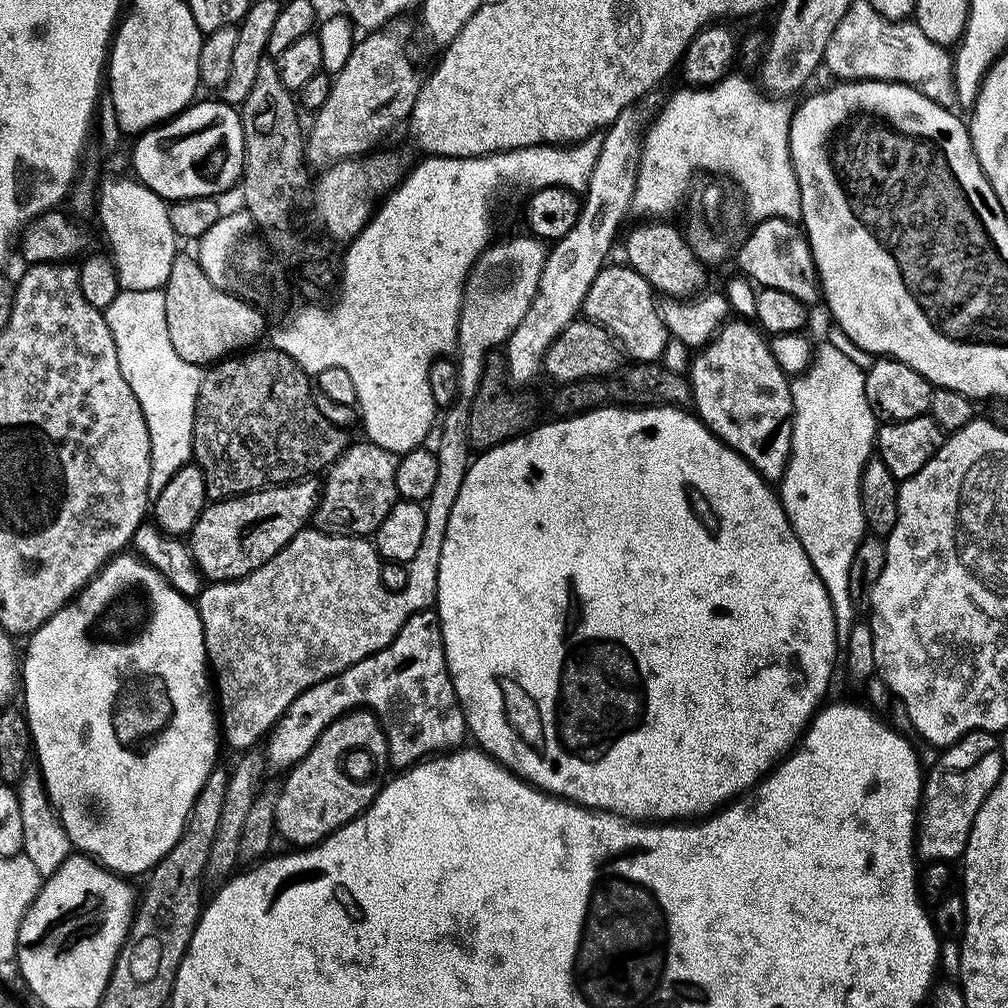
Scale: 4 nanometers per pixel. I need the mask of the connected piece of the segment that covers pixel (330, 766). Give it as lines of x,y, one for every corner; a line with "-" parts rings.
367,710
348,712
342,718
330,722
326,730
314,742
310,754
302,758
293,768
287,769
284,785
278,788
276,797
276,835
282,841
289,840
289,845
303,850
313,844
320,844
334,830
346,826
355,816
362,816
374,798
380,793
389,775
388,743
386,734
380,725
380,719

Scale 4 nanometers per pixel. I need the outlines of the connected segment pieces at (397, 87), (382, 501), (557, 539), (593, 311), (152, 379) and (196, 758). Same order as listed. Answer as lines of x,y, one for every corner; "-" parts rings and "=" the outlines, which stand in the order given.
404,22
385,24
361,35
355,41
352,53
340,73
331,77
326,102
314,114
316,125
306,132
306,160
316,168
327,169
334,162
356,158
367,144
380,140
395,124
400,124
412,115
412,107
420,93
421,77
416,77
416,68
408,57
408,28
=
371,442
363,443
349,443
344,453
323,473
320,500
317,502
316,511
312,513
311,518
315,531
325,532
331,536
368,538
378,530
378,526
382,526
382,518
386,518
386,514
390,514
390,510
395,506
398,499
395,490
397,457
393,453
382,450
382,446
=
592,406
587,412
565,415
565,420
552,420
549,424
537,423
511,440
481,451
477,455
480,457
477,460
475,457
469,463
457,501
450,511
446,538
442,542
442,562
438,566
438,594
434,605
434,611
440,617
448,673
454,682
456,697
460,699
471,739
473,736
477,740
473,741
480,751
488,753
492,759
497,760
520,779
527,780
533,788
538,788
549,796
570,800
584,808
611,812
614,816
623,816
633,822
684,822
689,818
703,818
717,811
725,802
731,802
755,788
796,747
808,723
825,703
824,695
828,692
828,683
831,682
832,671
836,668
836,656
838,660
836,623
834,610
830,606
830,594
826,594
822,578
818,578
814,566
810,566
810,558
806,558
806,550
802,550
802,542
798,542
786,518
784,507
780,505
777,489
769,481
763,480
733,448
724,447
724,443
703,424
699,416
684,408
663,406
599,407
=
609,263
594,278
585,296
583,315
611,332
629,361
641,364
659,361
669,335
668,327
662,322
657,293
648,285
646,278
642,278
642,274
628,267
627,263
619,263
=
130,290
120,291
110,302
110,306
103,309
106,322
110,326
110,334
114,334
114,346
118,346
118,366
122,366
122,378
130,382
130,390
138,398
142,406
142,414
146,420
146,430
150,434
150,486
149,497
156,497
174,478
174,474
184,464
193,459
192,435
194,434
195,400
198,398
199,386
202,384
204,372
198,365
186,362
174,350
170,342
169,331
166,326
166,309
164,293
161,290
=
121,554
109,560
104,569
82,591
76,593
65,608
58,610
58,614
33,632
27,644
28,657
22,660
22,711
28,717
32,731
34,764
44,782
52,809
77,853
89,856
101,868
107,868
117,876
143,877
178,842
190,814
190,806
194,806
194,798
198,798
198,790
202,790
206,778
218,764
218,712
214,707
208,655
196,605
189,597
178,594
178,590
174,590
174,586
170,586
170,582
166,582
166,578
162,578
162,574
158,574
145,560
135,554

